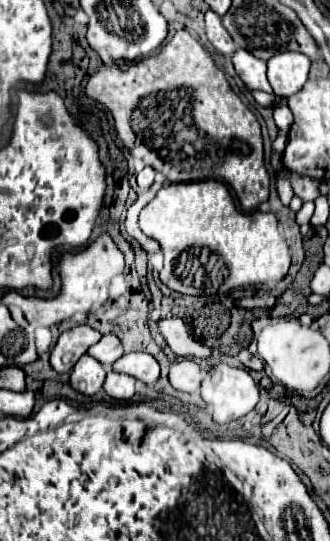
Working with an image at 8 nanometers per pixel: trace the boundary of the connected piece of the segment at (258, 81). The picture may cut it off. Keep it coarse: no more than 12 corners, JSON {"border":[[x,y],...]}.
{"border":[[236,50],[232,64],[246,88],[272,92],[266,62]]}

